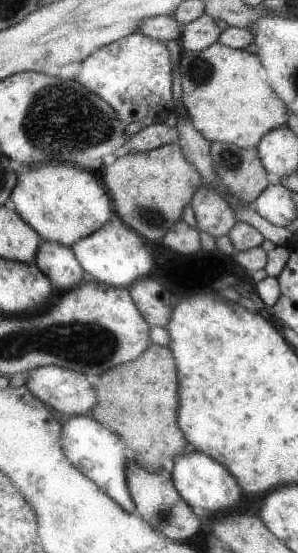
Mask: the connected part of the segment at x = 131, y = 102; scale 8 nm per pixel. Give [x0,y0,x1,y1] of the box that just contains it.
[74,33,176,127]

